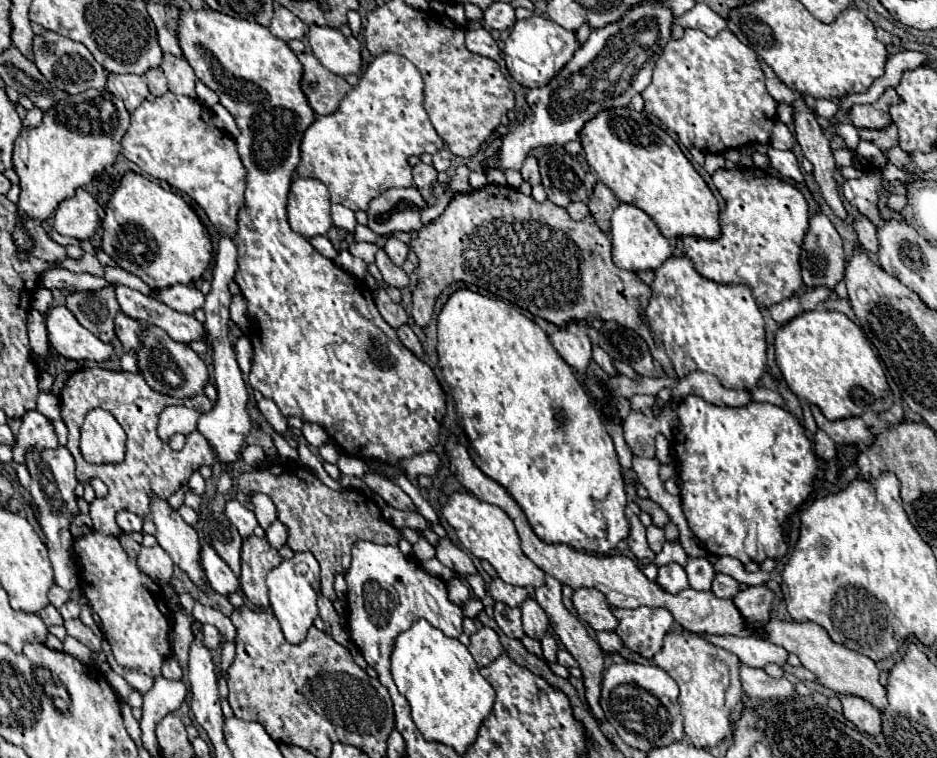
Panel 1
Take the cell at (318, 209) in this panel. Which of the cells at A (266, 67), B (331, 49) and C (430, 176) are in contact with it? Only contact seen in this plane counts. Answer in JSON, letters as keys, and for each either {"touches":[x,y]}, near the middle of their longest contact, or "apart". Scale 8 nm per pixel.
{"A":{"touches":[287,217]},"B":"apart","C":"apart"}

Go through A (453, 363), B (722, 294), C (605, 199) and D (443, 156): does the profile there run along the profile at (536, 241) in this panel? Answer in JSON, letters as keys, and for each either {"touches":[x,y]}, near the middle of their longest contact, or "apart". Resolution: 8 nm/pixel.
{"A":{"touches":[500,299]},"B":{"touches":[653,333]},"C":{"touches":[598,224]},"D":"apart"}

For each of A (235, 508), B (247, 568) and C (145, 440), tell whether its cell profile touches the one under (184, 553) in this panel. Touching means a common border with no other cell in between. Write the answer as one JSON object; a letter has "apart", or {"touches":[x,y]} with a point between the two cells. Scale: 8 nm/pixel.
{"A":"apart","B":"apart","C":{"touches":[149,500]}}

